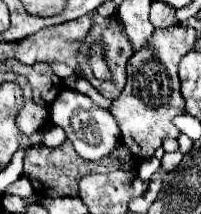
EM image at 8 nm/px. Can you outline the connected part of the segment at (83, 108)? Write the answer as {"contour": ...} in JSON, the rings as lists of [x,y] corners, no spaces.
{"contour":[[[70,88],[60,90],[60,96],[56,96],[56,100],[50,104],[50,118],[56,126],[60,126],[66,132],[68,140],[74,144],[74,150],[84,160],[96,162],[108,156],[120,144],[120,128],[114,116],[108,110],[98,108],[88,96],[76,90],[70,90]]]}

